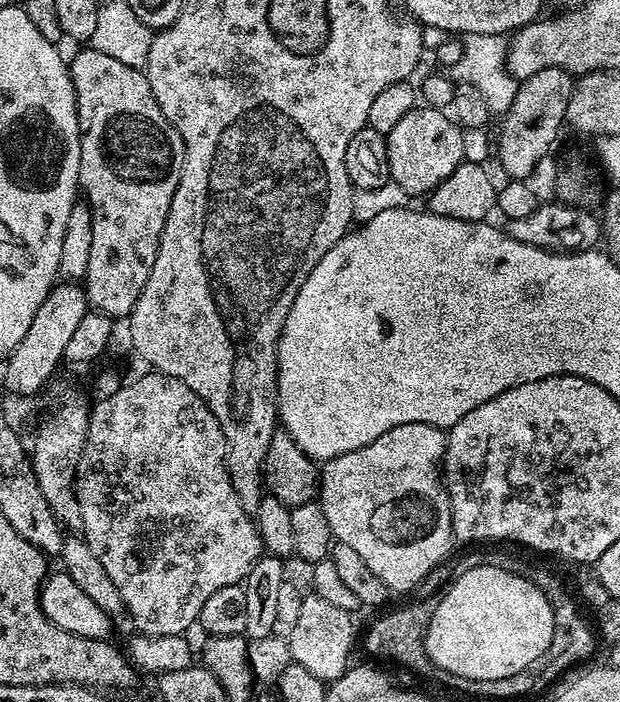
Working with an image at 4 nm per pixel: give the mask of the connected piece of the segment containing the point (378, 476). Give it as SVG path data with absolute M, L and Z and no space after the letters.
M429 424L394 426L390 430L386 430L386 434L374 438L374 442L370 442L358 450L350 450L350 454L335 456L333 460L327 461L319 469L320 490L318 493L318 503L322 506L322 514L326 514L326 522L330 522L330 530L332 531L333 537L339 543L351 546L366 561L366 566L370 566L370 570L374 570L374 574L378 574L378 578L382 578L382 582L386 582L386 586L393 593L408 592L411 588L418 587L447 558L448 551L451 550L452 544L454 545L448 490L445 488L442 479L442 461L444 458L444 447L447 441L448 437L445 429L435 428Z

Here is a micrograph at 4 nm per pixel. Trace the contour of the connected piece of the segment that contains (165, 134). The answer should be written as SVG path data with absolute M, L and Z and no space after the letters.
M84 46L70 60L72 85L76 95L76 113L80 131L79 191L92 212L94 239L90 246L90 266L82 287L89 305L103 316L126 318L134 310L146 278L158 254L160 235L166 226L166 214L180 185L184 165L184 143L178 130L162 114L150 90L147 75L139 68L131 68L109 54Z

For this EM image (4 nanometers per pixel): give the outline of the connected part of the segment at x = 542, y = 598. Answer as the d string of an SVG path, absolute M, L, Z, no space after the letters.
M477 562L473 568L466 569L448 589L443 589L438 610L434 610L433 618L430 619L429 628L426 630L424 638L425 654L428 656L428 661L432 664L433 669L439 670L441 668L444 674L448 676L461 676L462 679L470 680L510 678L510 674L518 674L522 670L526 670L547 653L551 640L554 638L555 628L554 612L546 600L546 596L538 586L532 584L524 577L518 577L514 573L507 573L502 569L488 566L483 562Z

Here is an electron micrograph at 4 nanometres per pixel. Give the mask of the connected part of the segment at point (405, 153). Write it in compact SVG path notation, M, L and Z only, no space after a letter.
M427 106L413 108L394 130L390 130L386 137L388 142L388 174L391 183L408 193L409 197L423 197L442 182L442 178L450 178L450 174L462 163L462 131L451 116L445 114L441 109Z

